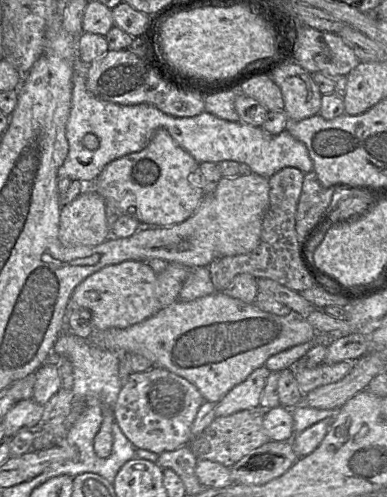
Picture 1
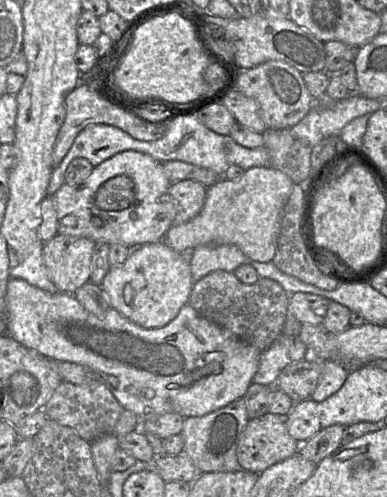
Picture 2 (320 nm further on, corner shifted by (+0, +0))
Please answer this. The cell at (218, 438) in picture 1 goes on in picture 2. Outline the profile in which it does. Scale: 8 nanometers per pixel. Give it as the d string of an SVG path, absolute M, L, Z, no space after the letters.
M266 413L261 417L249 419L243 430L236 449L237 460L242 469L260 474L268 467L281 462L300 449L300 443L296 441L287 428L288 415Z

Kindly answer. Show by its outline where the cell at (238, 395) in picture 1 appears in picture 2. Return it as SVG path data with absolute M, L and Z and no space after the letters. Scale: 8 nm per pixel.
M244 397L204 416L185 418L181 431L184 441L183 453L191 459L201 473L241 470L236 449L248 421Z

